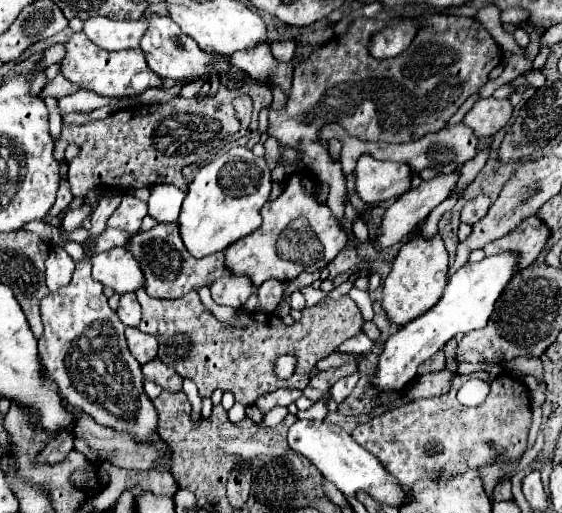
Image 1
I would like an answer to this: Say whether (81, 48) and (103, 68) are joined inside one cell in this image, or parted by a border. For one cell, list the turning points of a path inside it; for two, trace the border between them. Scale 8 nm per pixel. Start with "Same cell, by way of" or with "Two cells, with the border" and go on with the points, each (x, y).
Same cell, by way of (92, 57)

